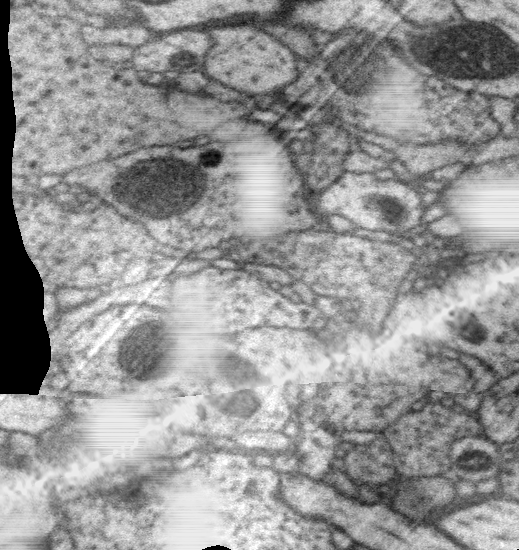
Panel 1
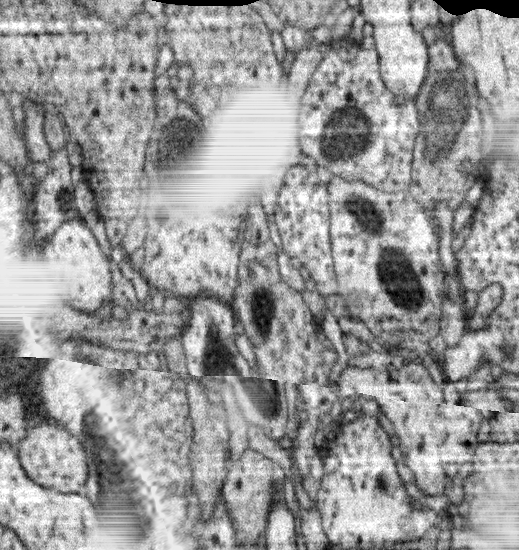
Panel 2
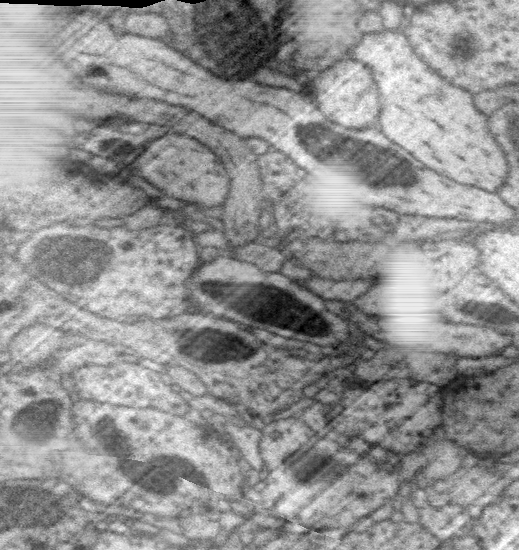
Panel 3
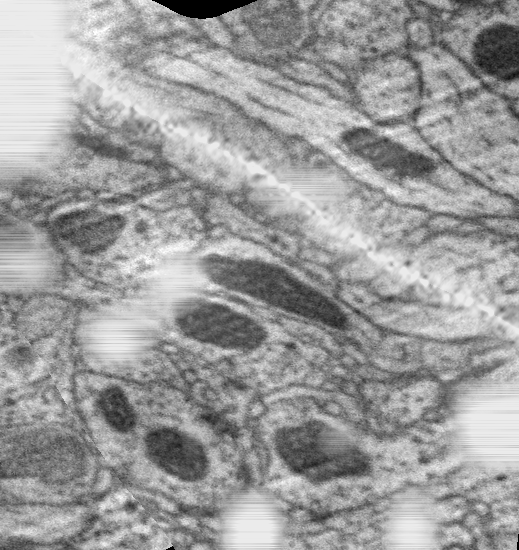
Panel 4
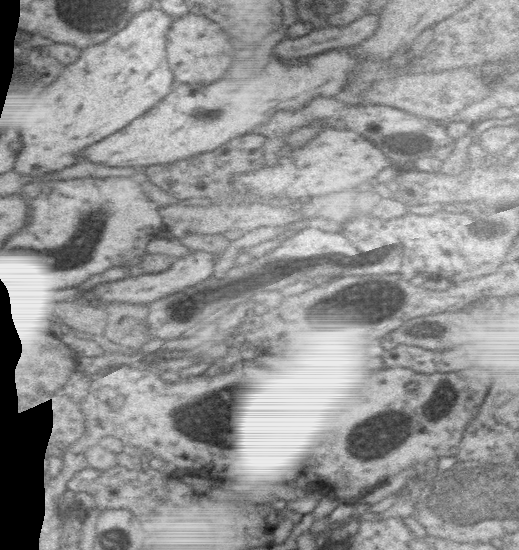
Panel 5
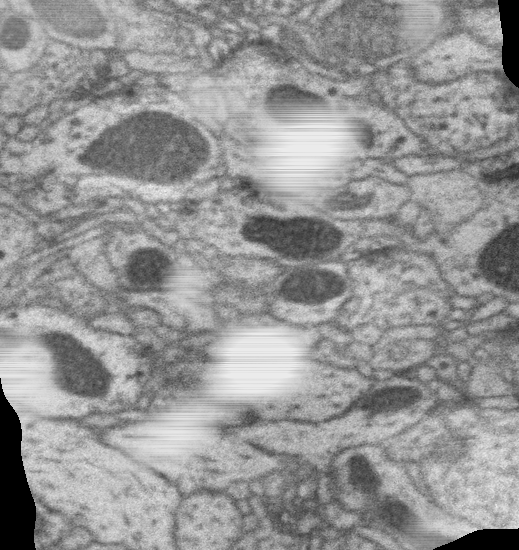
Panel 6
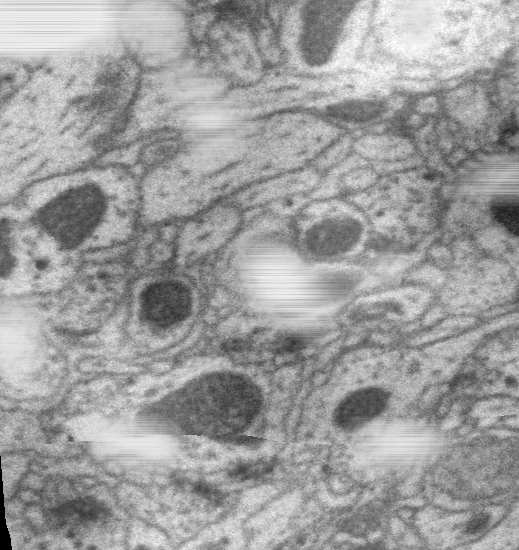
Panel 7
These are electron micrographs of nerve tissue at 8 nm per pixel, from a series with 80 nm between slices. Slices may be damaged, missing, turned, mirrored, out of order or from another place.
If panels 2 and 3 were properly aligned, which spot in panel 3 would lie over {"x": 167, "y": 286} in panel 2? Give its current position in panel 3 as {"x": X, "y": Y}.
{"x": 195, "y": 248}

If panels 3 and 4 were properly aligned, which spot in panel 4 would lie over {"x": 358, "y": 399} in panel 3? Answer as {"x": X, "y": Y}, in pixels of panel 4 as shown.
{"x": 366, "y": 384}

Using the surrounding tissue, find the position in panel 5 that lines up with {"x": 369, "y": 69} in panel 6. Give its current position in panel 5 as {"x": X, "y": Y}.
{"x": 461, "y": 460}

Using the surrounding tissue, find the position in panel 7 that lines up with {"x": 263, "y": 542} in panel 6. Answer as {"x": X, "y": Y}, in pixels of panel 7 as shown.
{"x": 205, "y": 3}

